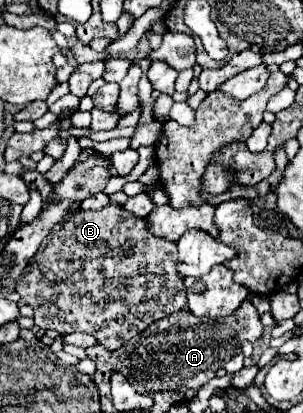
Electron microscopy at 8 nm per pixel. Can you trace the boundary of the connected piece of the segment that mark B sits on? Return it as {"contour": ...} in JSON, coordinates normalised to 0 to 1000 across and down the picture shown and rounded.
{"contour":[[[383,489],[330,508],[264,504],[158,567],[53,688],[53,707],[73,731],[112,751],[119,789],[152,799],[172,794],[198,809],[284,804],[343,843],[389,847],[488,785],[614,746],[607,673],[581,654],[581,605],[581,586],[515,576],[495,562],[488,528],[442,523]]]}

